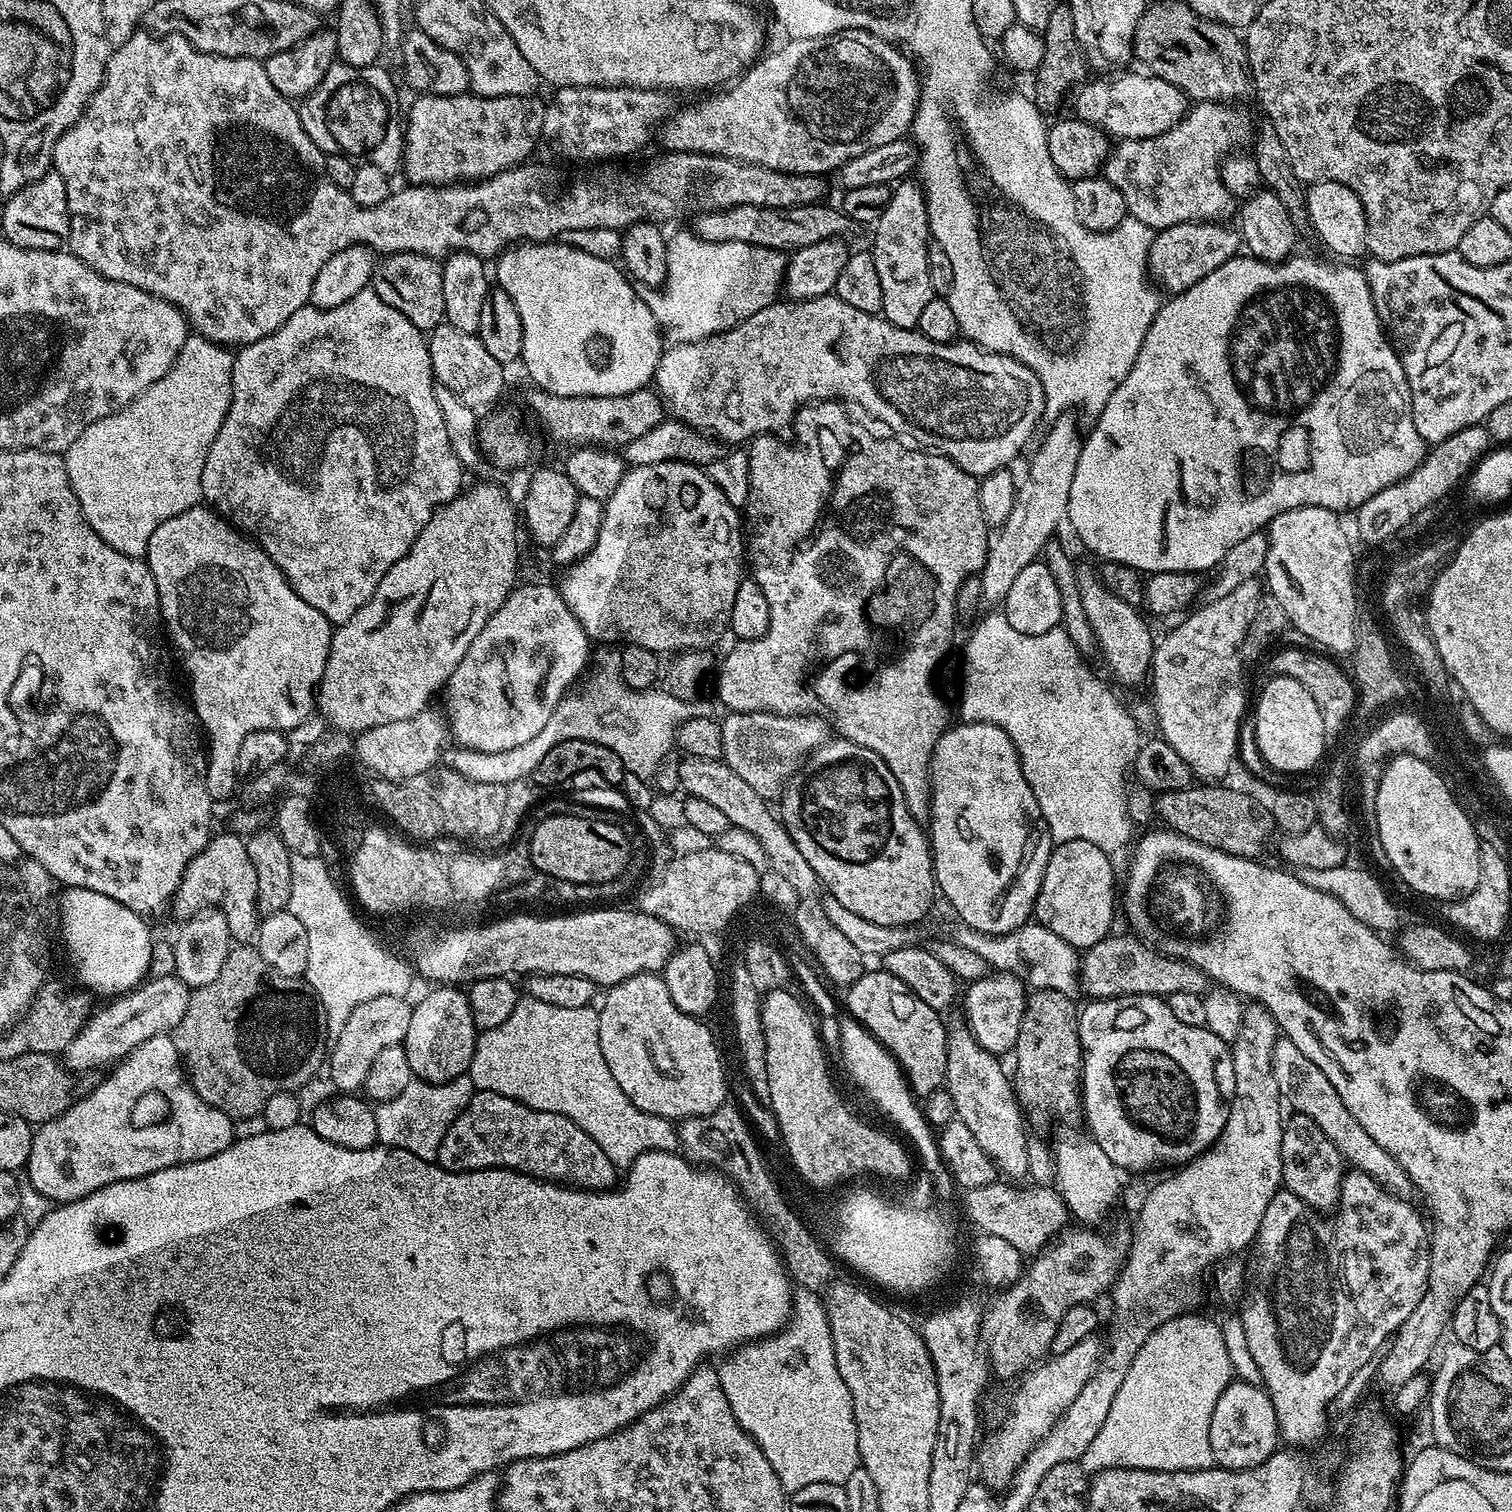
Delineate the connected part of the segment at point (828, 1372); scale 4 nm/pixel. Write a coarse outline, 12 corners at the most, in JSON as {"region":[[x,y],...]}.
{"region":[[827,1315],[719,1365],[785,1493],[861,1467]]}

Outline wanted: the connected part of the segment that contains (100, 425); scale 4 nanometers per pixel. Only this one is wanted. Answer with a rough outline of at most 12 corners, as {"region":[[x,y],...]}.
{"region":[[233,353],[174,366],[63,453],[118,554],[201,503]]}

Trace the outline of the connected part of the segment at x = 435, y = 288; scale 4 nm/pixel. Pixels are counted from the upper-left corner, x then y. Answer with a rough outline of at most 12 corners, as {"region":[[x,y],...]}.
{"region":[[389,253],[371,287],[420,331],[445,321],[435,257]]}

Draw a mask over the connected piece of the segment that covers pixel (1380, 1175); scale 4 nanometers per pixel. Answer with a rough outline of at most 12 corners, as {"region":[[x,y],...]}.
{"region":[[1277,1039],[1274,1078],[1355,1171],[1401,1198],[1412,1179],[1346,1110],[1330,1078]]}

